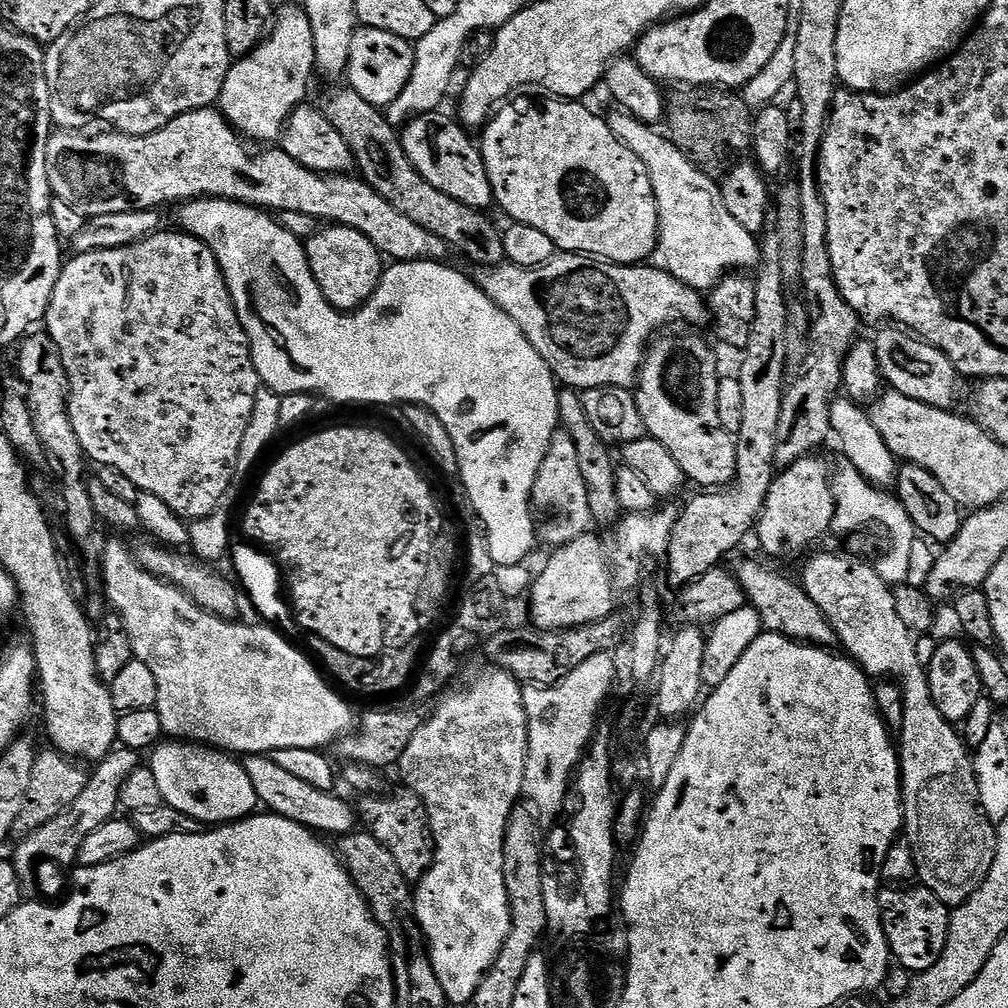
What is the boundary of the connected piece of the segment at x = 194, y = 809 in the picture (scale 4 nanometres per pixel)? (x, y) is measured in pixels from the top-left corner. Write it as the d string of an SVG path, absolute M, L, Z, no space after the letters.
M161 742L151 749L151 756L150 769L159 799L203 826L230 824L257 811L254 786L235 755L195 742Z

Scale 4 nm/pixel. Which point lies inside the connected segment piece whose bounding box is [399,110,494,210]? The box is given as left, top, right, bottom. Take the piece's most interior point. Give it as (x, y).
(438, 148)

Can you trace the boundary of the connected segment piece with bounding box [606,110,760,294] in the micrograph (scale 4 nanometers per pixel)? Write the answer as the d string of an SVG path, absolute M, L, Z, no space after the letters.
M616 110L612 117L607 117L606 123L609 133L626 145L650 174L660 227L658 256L664 259L663 267L674 279L704 294L733 270L757 267L760 259L757 241L748 238L749 232L738 226L730 210L726 210L719 183L713 177L688 160L663 131L656 132L660 130L644 124L628 112Z

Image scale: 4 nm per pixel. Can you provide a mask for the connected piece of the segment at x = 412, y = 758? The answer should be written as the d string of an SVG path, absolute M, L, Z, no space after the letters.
M487 667L478 669L469 678L468 685L465 688L460 688L457 692L452 693L449 691L443 697L445 700L437 706L436 713L433 716L429 715L421 728L410 739L410 744L398 763L398 771L400 770L400 776L404 779L403 787L414 793L426 806L428 825L432 831L432 843L434 845L432 865L428 867L426 875L415 885L412 911L414 919L416 918L417 922L420 923L420 928L424 931L425 938L428 939L426 952L434 966L434 974L438 978L438 982L442 982L442 990L446 990L446 998L449 1005L452 1006L464 1003L467 1005L474 1000L479 984L482 983L484 976L494 966L495 960L510 934L510 926L512 925L512 911L510 910L510 898L506 894L506 874L504 873L504 839L506 838L506 826L510 814L518 806L519 800L516 799L521 799L524 791L524 767L528 757L528 719L522 702L524 688L520 681L500 668Z

